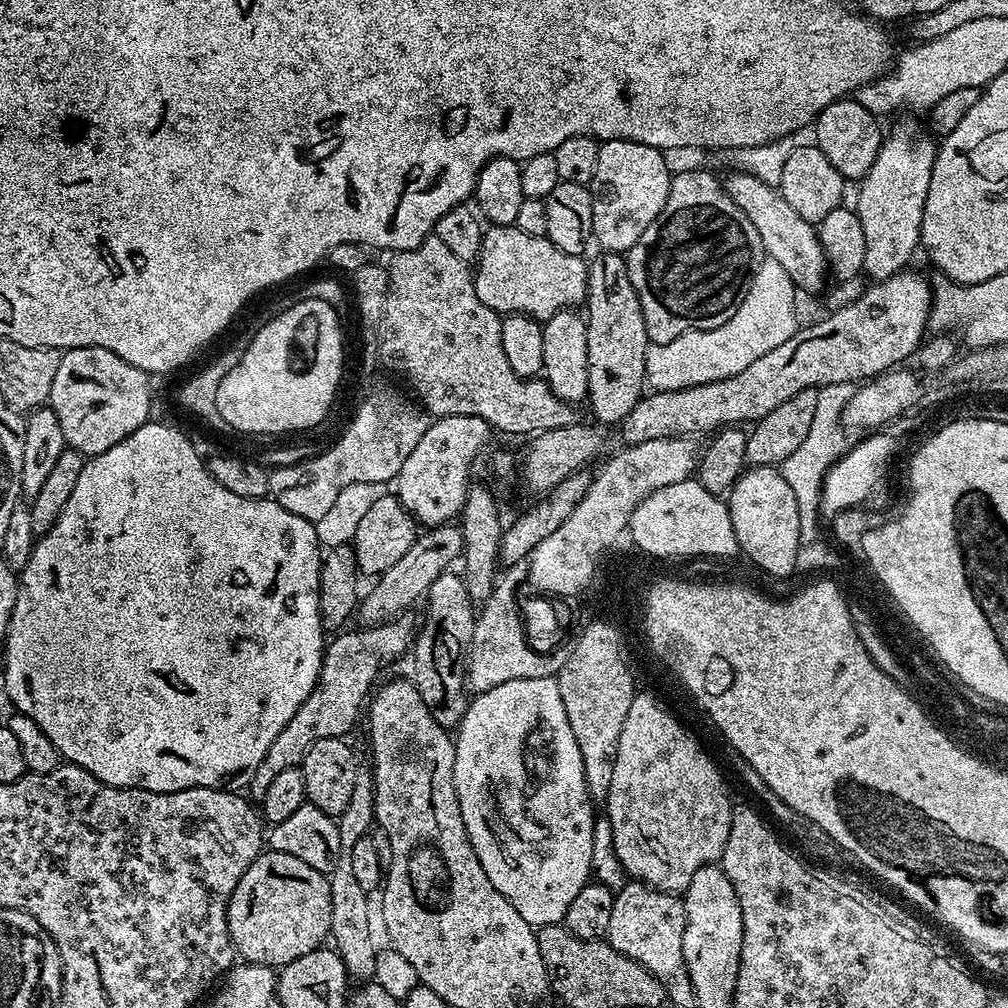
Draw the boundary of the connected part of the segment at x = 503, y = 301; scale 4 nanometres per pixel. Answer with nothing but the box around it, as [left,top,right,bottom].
[474,224,588,322]

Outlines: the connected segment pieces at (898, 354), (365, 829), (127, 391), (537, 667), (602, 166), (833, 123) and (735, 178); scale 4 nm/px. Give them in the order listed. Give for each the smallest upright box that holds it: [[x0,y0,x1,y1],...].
[[618,270,932,445],[329,768,378,983],[48,348,152,458],[466,588,568,694],[590,140,673,254],[814,98,882,182],[722,170,830,293]]

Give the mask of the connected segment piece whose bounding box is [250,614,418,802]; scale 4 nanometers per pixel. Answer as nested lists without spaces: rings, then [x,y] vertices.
[[[401,614],[389,620],[387,624],[365,627],[360,629],[360,632],[346,630],[335,635],[335,639],[327,643],[323,666],[310,698],[306,698],[306,702],[298,706],[298,714],[294,714],[294,718],[290,718],[290,722],[282,726],[282,734],[278,734],[278,738],[270,742],[266,758],[262,758],[258,770],[252,775],[250,791],[253,801],[259,802],[266,798],[270,781],[282,770],[301,767],[314,742],[322,738],[344,738],[349,735],[347,732],[355,726],[356,719],[359,716],[361,719],[362,709],[377,683],[376,678],[380,670],[391,660],[398,659],[403,652],[405,655],[411,649],[418,624],[410,617],[411,615]]]

